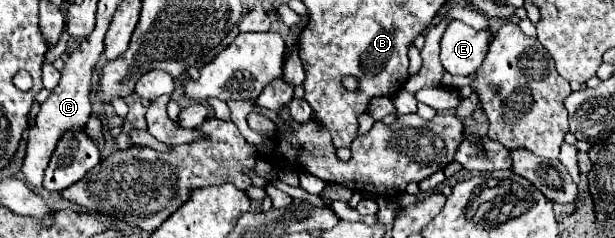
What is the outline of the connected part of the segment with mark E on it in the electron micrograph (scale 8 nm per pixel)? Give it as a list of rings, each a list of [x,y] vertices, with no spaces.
[[[452,20],[442,36],[442,66],[446,72],[456,76],[474,74],[484,62],[490,46],[492,30],[474,30],[472,26]]]

